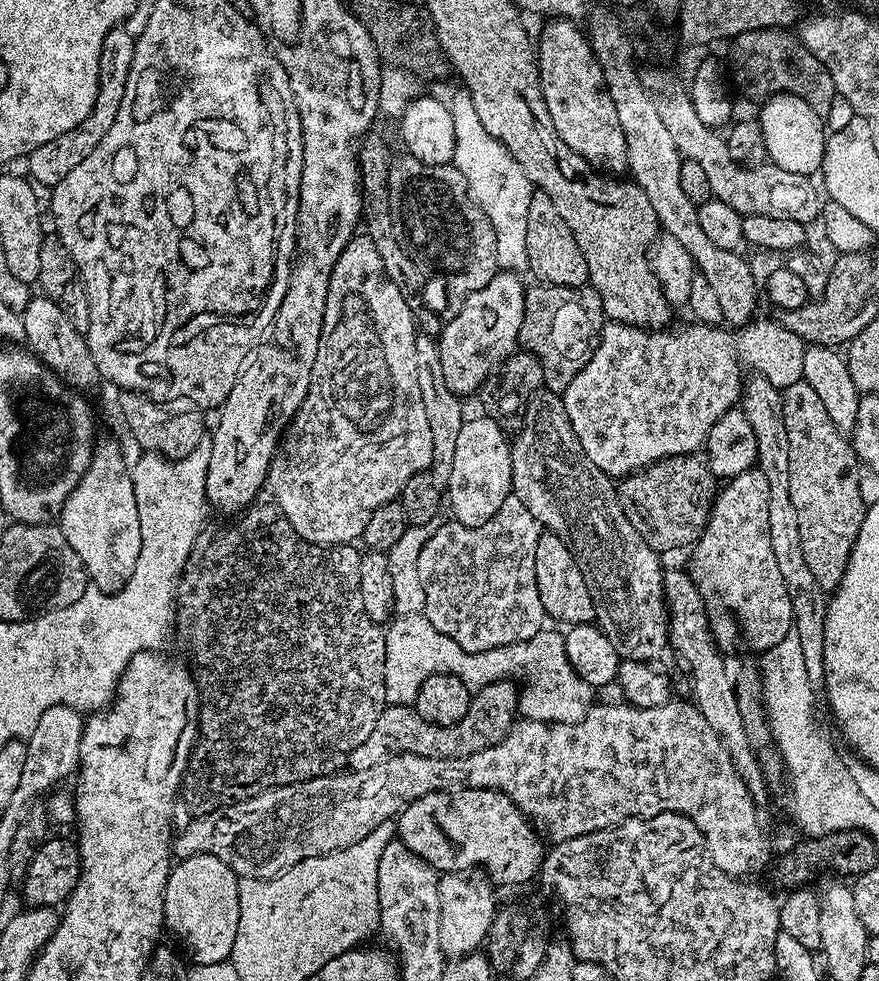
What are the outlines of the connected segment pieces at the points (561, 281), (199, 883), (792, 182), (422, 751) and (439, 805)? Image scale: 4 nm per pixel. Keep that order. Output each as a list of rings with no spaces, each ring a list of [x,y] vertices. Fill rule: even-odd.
[[[543,190],[533,191],[530,210],[526,210],[524,253],[528,259],[527,271],[532,271],[537,276],[535,278],[537,281],[577,290],[583,289],[588,284],[586,261],[579,252],[578,245],[574,242],[566,223],[554,208],[554,202]]]
[[[194,855],[181,859],[169,872],[164,891],[164,922],[192,951],[197,964],[223,964],[232,955],[234,934],[240,917],[239,877],[216,855]]]
[[[713,158],[710,161],[703,162],[704,168],[708,172],[709,186],[711,188],[711,195],[715,199],[730,206],[734,211],[739,212],[740,215],[765,215],[769,218],[778,219],[793,219],[805,226],[811,225],[811,220],[816,220],[820,216],[820,196],[822,192],[819,187],[815,188],[811,183],[813,182],[807,176],[800,176],[797,172],[790,170],[782,170],[777,164],[771,162],[763,162],[757,168],[744,168],[732,166],[736,168],[724,168],[724,164],[719,158]]]
[[[512,678],[503,679],[498,686],[486,686],[471,697],[468,713],[461,721],[454,725],[444,726],[446,738],[440,740],[440,746],[432,750],[430,746],[398,746],[403,756],[416,756],[416,760],[429,760],[431,764],[461,764],[475,759],[477,754],[488,750],[492,741],[503,733],[511,723],[512,717],[517,715],[518,684]],[[510,716],[512,716],[510,718]]]
[[[456,786],[451,790],[428,792],[407,805],[398,816],[398,839],[437,873],[464,872],[467,868],[485,868],[496,886],[521,883],[533,875],[542,859],[542,848],[536,841],[533,825],[520,815],[512,800],[489,788]]]

